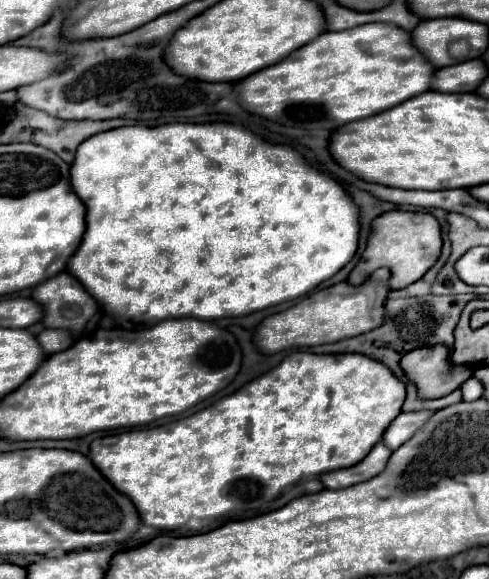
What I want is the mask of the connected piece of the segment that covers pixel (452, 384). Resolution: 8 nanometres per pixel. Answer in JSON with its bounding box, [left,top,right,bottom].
[401,345,471,399]

